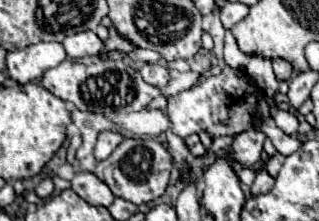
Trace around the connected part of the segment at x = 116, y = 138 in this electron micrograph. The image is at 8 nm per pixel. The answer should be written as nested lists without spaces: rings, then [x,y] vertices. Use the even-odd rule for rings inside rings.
[[[100,131],[98,133],[98,141],[96,141],[96,147],[94,147],[94,155],[98,161],[106,159],[122,141],[122,135],[116,133],[116,131]]]

